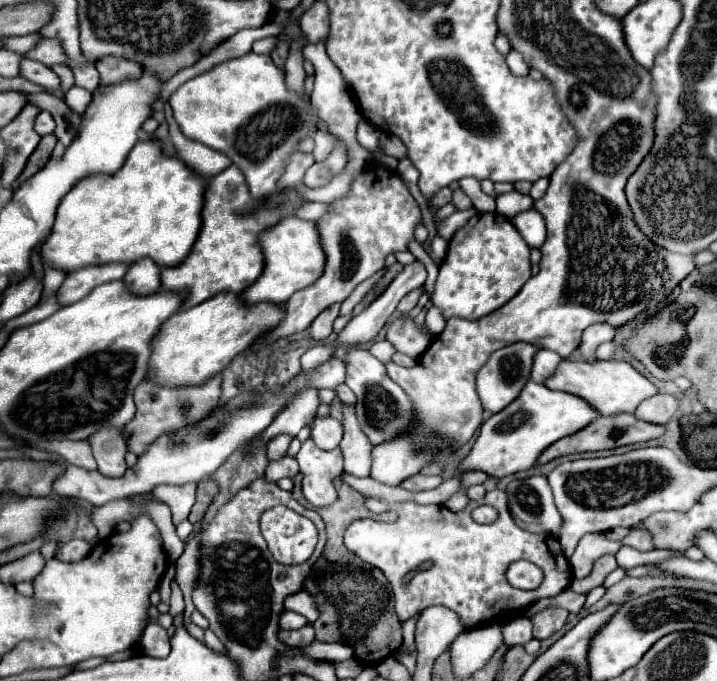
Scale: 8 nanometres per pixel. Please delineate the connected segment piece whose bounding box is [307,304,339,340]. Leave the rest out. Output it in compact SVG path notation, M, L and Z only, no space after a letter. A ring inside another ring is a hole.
M333 304L329 306L327 310L323 310L315 322L311 322L311 326L307 328L307 332L315 338L315 340L325 340L329 334L331 334L331 328L333 328L333 320L337 318L339 314L339 304Z

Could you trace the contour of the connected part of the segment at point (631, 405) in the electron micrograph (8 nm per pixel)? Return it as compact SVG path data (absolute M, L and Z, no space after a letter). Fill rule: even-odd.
M561 360L557 370L553 372L553 376L547 378L545 386L551 388L551 390L563 390L563 392L585 398L603 416L619 414L619 412L635 412L637 406L645 398L655 396L655 392L659 392L655 384L651 384L643 374L639 374L625 360L601 360L601 362L595 362L595 364Z

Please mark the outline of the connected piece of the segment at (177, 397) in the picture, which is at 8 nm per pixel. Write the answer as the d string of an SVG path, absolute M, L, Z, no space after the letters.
M215 374L213 378L209 378L207 382L203 382L203 386L183 386L183 388L163 388L147 376L135 388L137 414L125 426L129 434L127 438L129 450L141 456L147 452L147 446L151 446L151 442L161 434L169 430L179 430L179 426L201 422L203 418L207 418L207 414L211 414L211 410L215 410L215 406L219 406L219 398L221 398L221 374Z

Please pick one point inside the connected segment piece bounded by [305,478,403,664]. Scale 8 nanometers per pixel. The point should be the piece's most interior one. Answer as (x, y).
(355, 600)

